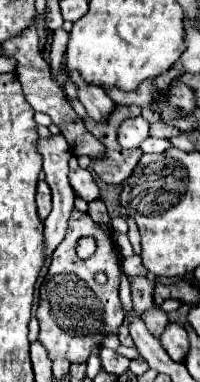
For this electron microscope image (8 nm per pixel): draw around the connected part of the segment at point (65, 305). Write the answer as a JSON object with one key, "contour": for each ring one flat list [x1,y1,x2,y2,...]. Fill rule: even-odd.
{"contour":[[72,210,68,220,68,230,60,246,52,254,52,262,44,282,40,284,40,300,36,318,40,322,38,342,46,348,50,358,68,358,70,362,86,362,92,346,102,344,106,334,116,334,124,322,124,314,118,298,120,284,120,260,118,250,112,246,110,232,104,232,86,212],[84,236,96,238,96,252,88,260,76,256,76,244],[96,272,108,276,106,284,94,280]]}

